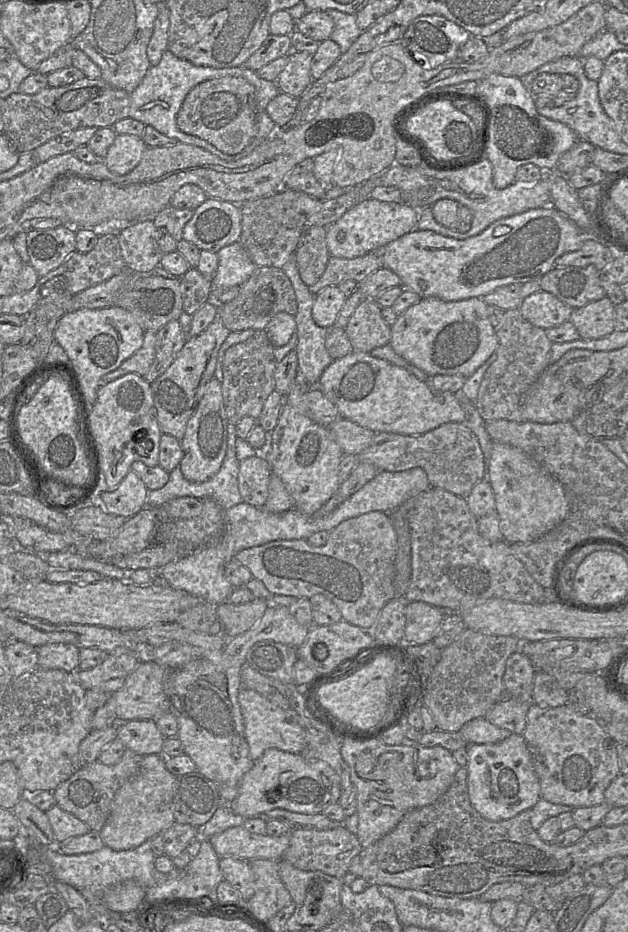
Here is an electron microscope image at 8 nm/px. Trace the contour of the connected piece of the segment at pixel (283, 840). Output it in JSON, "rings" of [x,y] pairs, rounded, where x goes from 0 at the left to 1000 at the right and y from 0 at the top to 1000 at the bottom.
{"rings":[[[385,885],[363,888],[331,901],[349,920],[444,924],[460,908],[463,893],[435,898],[400,894]]]}

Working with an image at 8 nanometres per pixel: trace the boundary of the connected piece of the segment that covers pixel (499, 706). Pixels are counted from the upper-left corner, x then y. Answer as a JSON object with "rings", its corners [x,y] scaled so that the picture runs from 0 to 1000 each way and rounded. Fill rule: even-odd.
{"rings":[[[812,748],[806,752],[793,752],[787,755],[771,770],[791,780],[831,789],[838,781],[839,765],[846,755],[847,753]]]}

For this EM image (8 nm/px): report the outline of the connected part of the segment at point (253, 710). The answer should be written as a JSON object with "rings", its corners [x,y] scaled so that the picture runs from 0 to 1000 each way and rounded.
{"rings":[[[385,737],[381,741],[379,752],[389,773],[389,785],[396,800],[396,811],[401,817],[412,814],[430,803],[479,809],[486,803],[486,785],[473,774],[470,765],[455,764],[441,755],[393,737]]]}

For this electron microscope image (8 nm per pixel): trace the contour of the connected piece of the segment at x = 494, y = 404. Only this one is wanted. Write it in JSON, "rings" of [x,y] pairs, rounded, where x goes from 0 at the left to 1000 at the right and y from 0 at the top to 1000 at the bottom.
{"rings":[[[826,330],[804,334],[801,348],[790,355],[790,359],[790,386],[774,397],[755,433],[772,452],[803,450],[830,454],[836,452],[831,445],[833,426],[874,393],[881,368],[866,353],[847,349],[831,339]]]}

